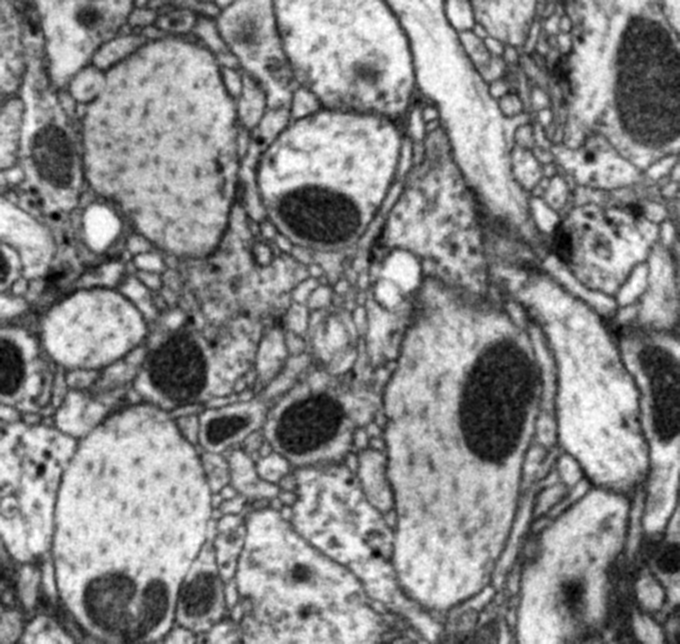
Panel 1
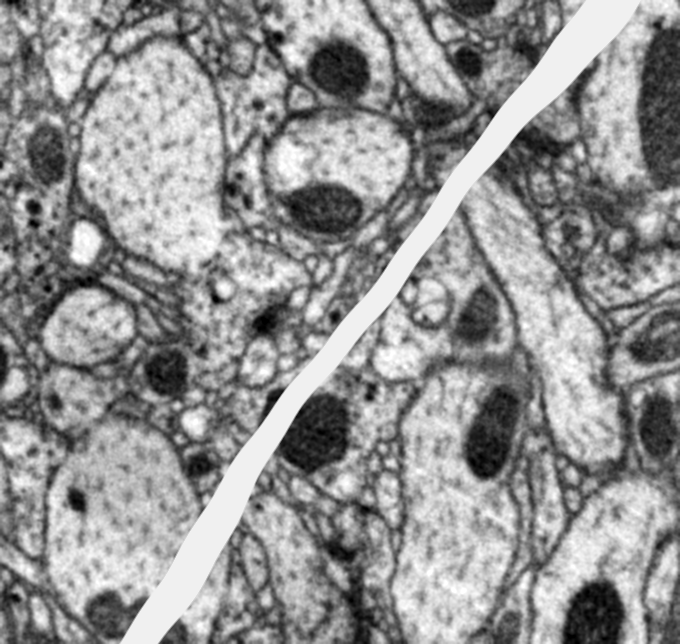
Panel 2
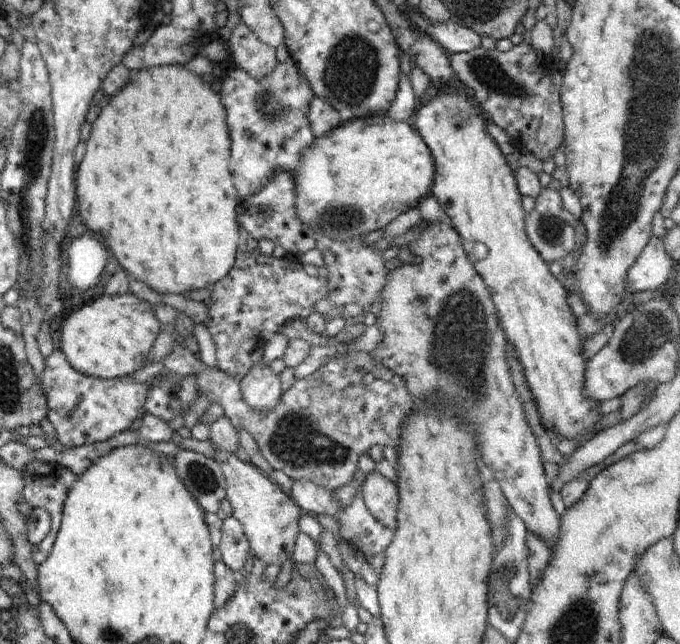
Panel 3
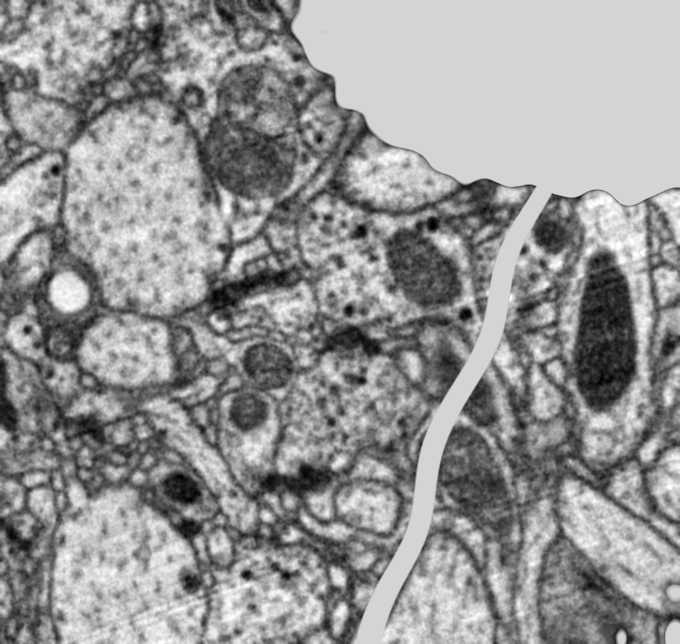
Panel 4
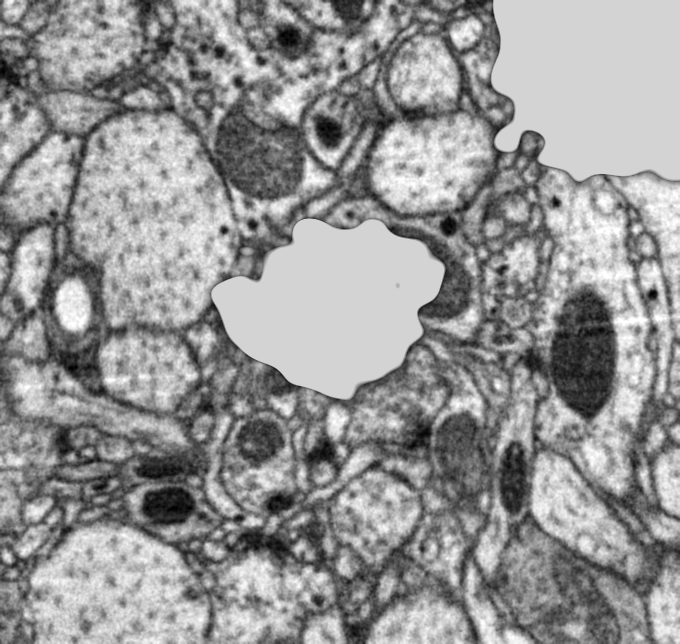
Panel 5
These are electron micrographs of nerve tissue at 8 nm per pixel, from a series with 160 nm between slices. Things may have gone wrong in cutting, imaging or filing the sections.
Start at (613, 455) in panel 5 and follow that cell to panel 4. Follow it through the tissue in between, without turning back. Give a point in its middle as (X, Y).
(606, 317)

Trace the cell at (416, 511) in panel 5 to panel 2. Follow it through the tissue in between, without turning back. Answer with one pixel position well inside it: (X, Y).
(390, 503)

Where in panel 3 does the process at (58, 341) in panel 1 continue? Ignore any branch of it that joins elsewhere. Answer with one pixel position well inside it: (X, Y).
(111, 338)

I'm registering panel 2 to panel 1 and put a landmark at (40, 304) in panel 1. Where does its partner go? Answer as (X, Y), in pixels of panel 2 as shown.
(25, 301)

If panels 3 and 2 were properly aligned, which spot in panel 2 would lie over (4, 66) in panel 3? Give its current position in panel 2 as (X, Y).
(0, 63)

